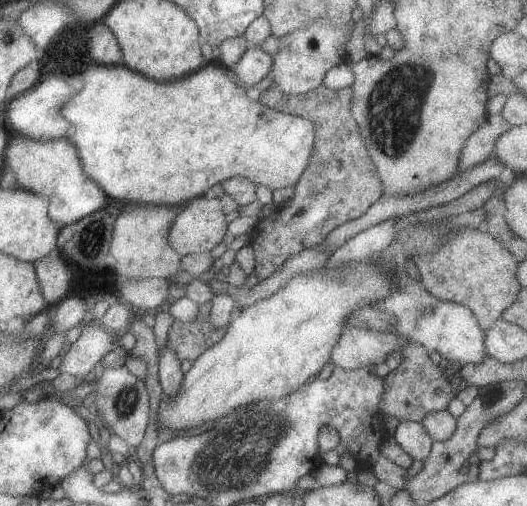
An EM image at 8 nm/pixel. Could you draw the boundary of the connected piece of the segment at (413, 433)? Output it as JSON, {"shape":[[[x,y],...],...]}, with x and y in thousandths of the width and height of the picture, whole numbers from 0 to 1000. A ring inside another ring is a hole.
{"shape":[[[763,832],[744,862],[784,909],[805,913],[816,901],[824,870],[810,850],[805,850],[799,834]]]}

